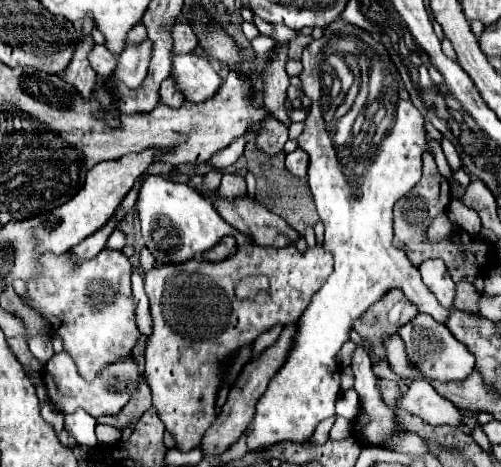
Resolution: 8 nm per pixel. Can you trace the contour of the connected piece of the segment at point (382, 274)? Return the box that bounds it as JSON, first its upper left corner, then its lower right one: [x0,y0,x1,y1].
[247,32,451,450]

